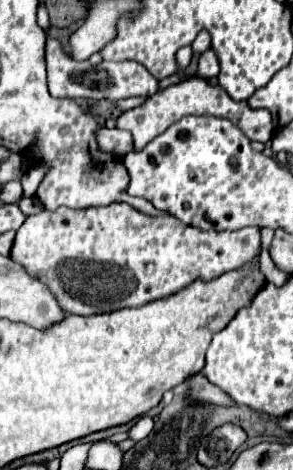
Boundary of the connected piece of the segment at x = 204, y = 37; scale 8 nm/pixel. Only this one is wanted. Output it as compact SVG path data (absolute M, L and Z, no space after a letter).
M202 30L198 36L196 36L196 40L192 42L192 50L196 52L196 54L202 54L204 50L208 50L210 48L210 34L206 32L206 30Z

